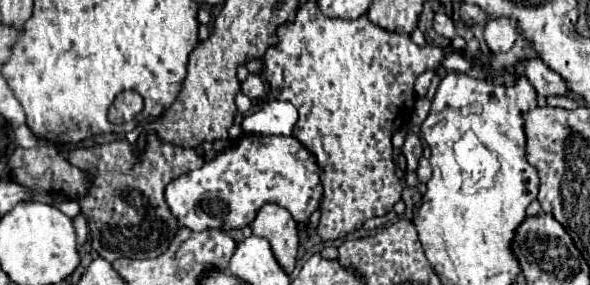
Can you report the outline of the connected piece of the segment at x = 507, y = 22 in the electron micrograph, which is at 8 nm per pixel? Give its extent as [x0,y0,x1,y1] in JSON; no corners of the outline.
[484,17,518,53]

